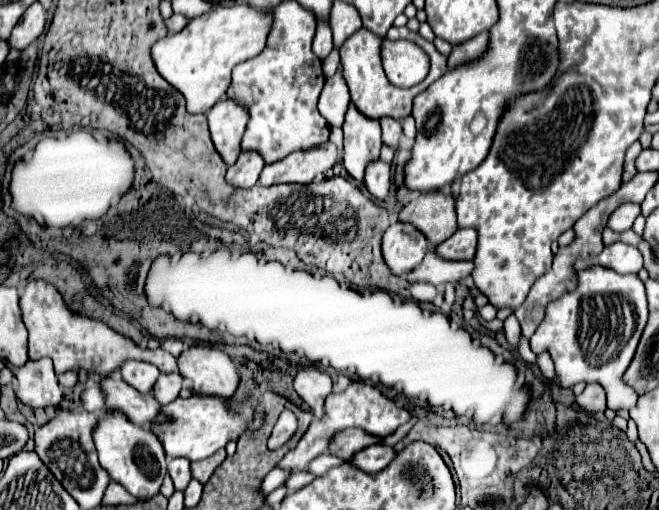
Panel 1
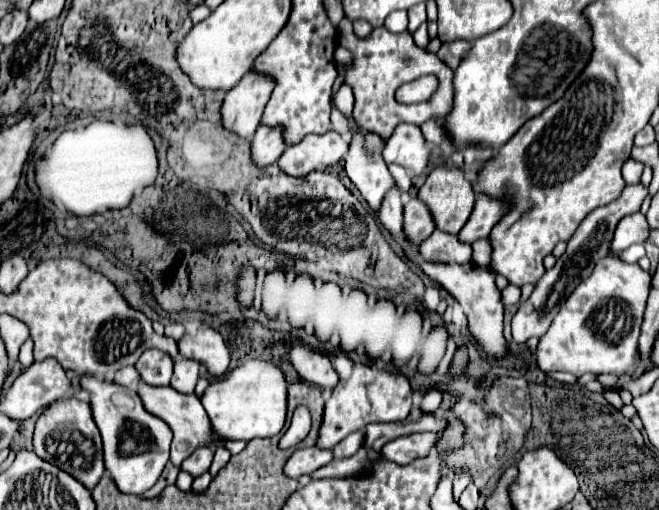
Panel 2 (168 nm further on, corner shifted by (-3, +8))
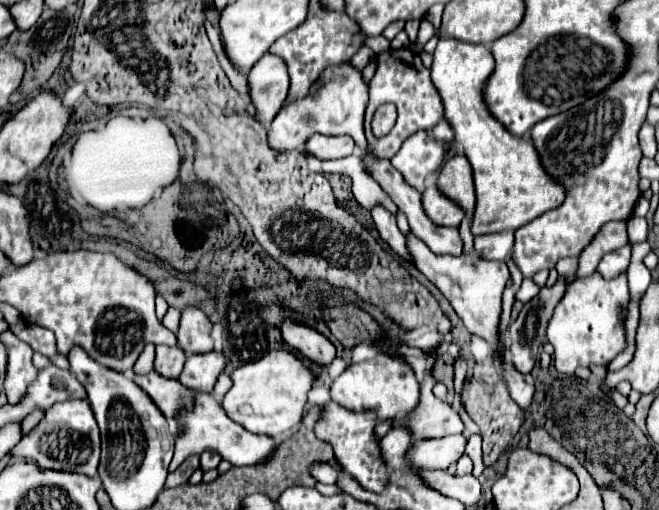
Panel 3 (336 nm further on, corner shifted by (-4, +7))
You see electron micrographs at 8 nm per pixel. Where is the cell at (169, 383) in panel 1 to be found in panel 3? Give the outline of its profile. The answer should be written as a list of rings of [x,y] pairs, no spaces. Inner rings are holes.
[[[222,352],[188,356],[178,380],[182,386],[188,386],[194,392],[212,392],[218,374],[224,370],[224,364],[226,360]]]

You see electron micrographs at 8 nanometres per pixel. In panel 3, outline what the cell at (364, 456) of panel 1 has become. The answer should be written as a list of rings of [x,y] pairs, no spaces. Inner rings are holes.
[[[444,436],[430,440],[414,440],[406,450],[410,466],[420,470],[446,470],[458,462],[464,454],[466,436]]]

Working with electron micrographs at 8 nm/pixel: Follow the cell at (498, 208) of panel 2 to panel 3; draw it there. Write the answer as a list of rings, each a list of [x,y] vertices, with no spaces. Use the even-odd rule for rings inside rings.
[[[448,38],[444,42],[438,40],[432,62],[432,82],[444,98],[444,114],[454,128],[456,142],[464,148],[474,170],[474,236],[516,230],[536,216],[560,206],[560,200],[564,200],[564,188],[544,174],[532,140],[514,138],[488,114],[482,100],[482,88],[484,78],[488,78],[492,70],[494,58],[486,46],[464,46],[464,42],[448,42]]]

